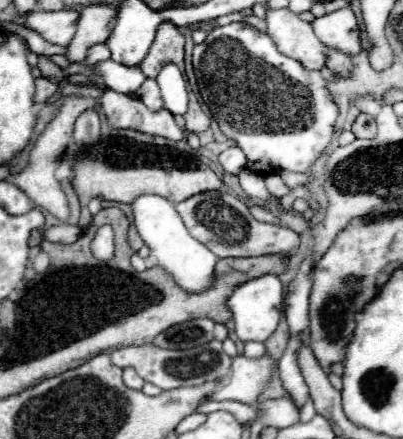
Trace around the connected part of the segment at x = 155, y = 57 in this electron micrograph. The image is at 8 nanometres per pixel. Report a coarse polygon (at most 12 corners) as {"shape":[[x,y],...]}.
{"shape":[[171,21],[157,29],[141,63],[147,77],[171,61],[184,74],[185,39]]}

